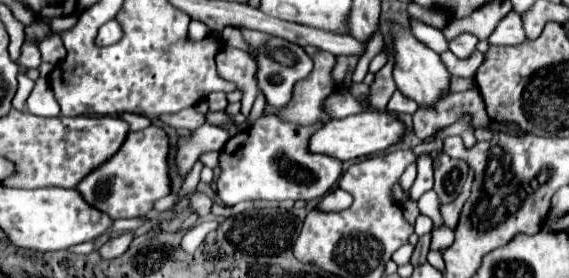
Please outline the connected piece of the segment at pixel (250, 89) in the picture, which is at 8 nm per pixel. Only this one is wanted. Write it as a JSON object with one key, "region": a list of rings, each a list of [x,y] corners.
{"region":[[[222,46],[216,56],[216,66],[218,66],[218,74],[224,80],[234,82],[236,88],[243,93],[240,112],[248,117],[258,94],[257,82],[254,80],[256,62],[238,48]]]}

